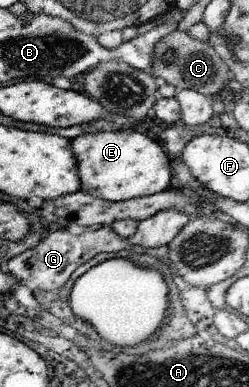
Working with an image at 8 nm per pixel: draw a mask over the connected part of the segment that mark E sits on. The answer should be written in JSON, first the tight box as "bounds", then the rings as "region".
{"bounds":[71,130,174,203],"region":[[[135,130],[76,133],[71,140],[78,163],[81,190],[115,203],[152,196],[174,185],[171,159],[157,139]]]}

